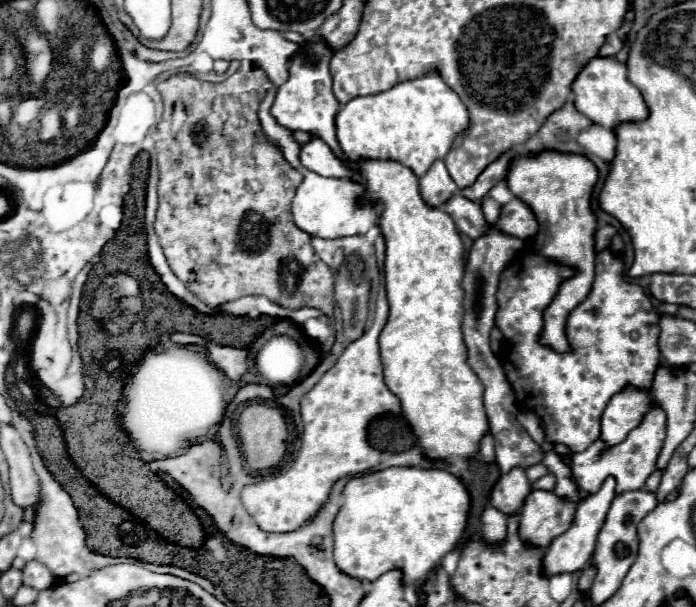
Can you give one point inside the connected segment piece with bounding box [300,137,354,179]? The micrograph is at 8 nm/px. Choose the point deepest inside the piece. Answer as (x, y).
(314, 155)

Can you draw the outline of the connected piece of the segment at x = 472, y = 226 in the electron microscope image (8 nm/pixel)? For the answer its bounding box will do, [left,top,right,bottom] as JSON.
[442,193,488,239]

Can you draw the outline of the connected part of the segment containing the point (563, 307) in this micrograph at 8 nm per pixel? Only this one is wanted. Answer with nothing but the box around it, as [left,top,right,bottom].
[508,149,598,349]

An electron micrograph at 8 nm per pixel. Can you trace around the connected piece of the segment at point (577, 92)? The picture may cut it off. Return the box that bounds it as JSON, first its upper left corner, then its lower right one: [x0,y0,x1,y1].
[574,57,650,131]

